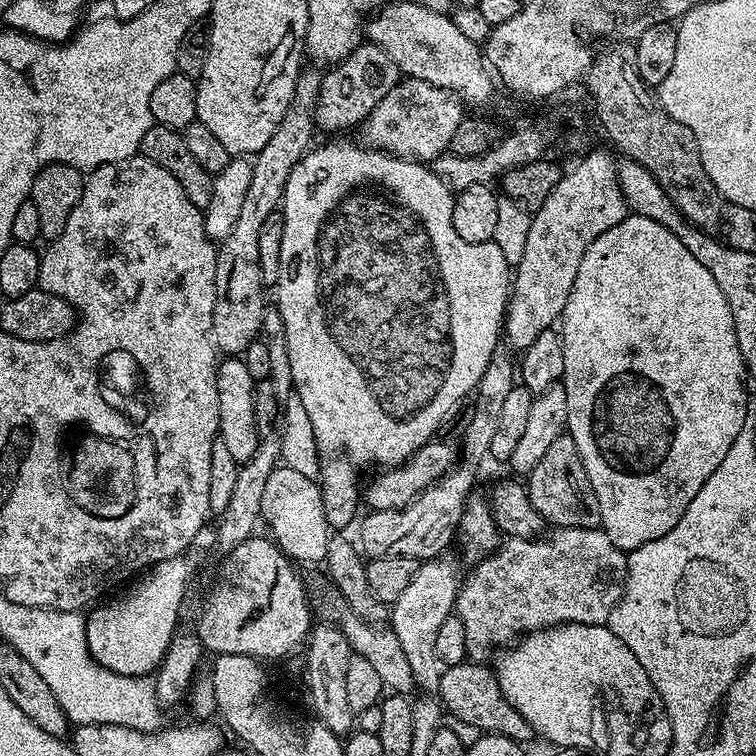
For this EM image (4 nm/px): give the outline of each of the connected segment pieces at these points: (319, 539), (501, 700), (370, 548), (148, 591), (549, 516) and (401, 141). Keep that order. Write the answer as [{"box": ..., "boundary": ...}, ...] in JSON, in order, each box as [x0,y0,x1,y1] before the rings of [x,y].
[{"box":[261,465,332,563],"boundary":[[[278,465],[266,481],[261,502],[261,519],[271,527],[269,535],[290,560],[295,563],[323,563],[332,529],[325,514],[319,483],[303,477],[298,470]]]},{"box":[438,662,533,742],"boundary":[[[465,662],[445,667],[441,671],[438,700],[443,711],[462,722],[470,722],[470,726],[480,729],[484,734],[505,736],[517,742],[533,739],[530,722],[526,722],[526,718],[514,710],[506,694],[502,694],[493,669],[483,668],[484,666],[480,662]]]},{"box":[358,347,518,562],"boundary":[[[497,347],[491,362],[486,366],[486,374],[482,374],[480,385],[476,387],[472,400],[472,417],[470,426],[466,426],[466,434],[462,441],[456,466],[438,482],[434,482],[414,502],[404,508],[391,508],[381,512],[369,511],[364,521],[361,519],[360,540],[358,547],[365,557],[382,558],[383,556],[413,556],[418,562],[433,560],[435,556],[449,551],[448,543],[457,539],[462,522],[462,514],[469,496],[473,495],[476,484],[476,471],[480,463],[486,460],[490,450],[490,441],[496,433],[502,406],[506,394],[518,380],[518,372],[514,367],[514,356],[507,347]]]},{"box":[84,554,192,676],"boundary":[[[181,554],[152,565],[139,578],[133,579],[121,596],[105,599],[96,606],[101,608],[93,607],[87,613],[84,625],[86,642],[88,653],[96,663],[119,676],[155,673],[171,645],[172,636],[178,631],[180,607],[192,580],[192,564],[188,558]]]},{"box":[526,434,599,528],"boundary":[[[567,434],[560,436],[546,449],[546,455],[538,461],[532,472],[526,476],[526,491],[534,510],[549,525],[557,528],[599,528],[598,498],[594,498],[594,486],[590,486],[590,478],[586,478],[586,466],[582,466],[582,454],[578,454],[578,446],[574,446],[574,438]]]},{"box":[358,78,465,162],"boundary":[[[401,78],[394,90],[370,110],[358,132],[364,135],[365,145],[377,148],[379,152],[401,156],[404,160],[431,162],[451,149],[454,130],[458,130],[465,118],[465,105],[453,93],[430,82]]]}]

